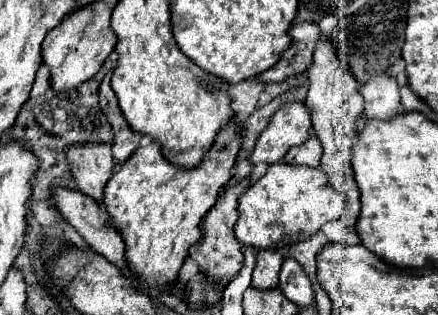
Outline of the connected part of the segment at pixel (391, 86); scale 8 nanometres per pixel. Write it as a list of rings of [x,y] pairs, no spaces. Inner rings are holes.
[[[389,73],[369,77],[369,81],[361,85],[361,95],[365,99],[365,117],[389,119],[401,111],[399,87],[395,77],[391,77]]]

